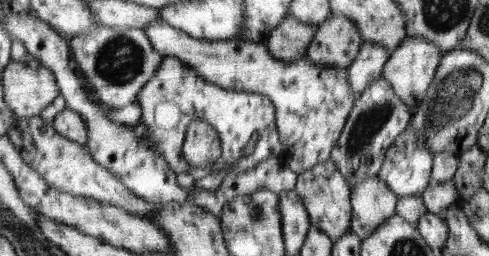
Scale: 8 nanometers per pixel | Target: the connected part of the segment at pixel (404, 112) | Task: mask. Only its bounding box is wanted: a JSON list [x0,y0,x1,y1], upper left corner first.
[330,76,412,187]

